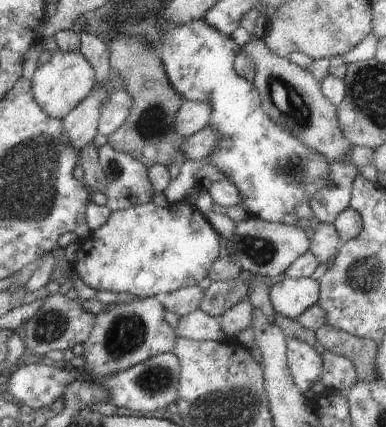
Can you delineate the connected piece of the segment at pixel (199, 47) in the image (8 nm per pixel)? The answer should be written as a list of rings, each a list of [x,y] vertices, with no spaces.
[[[206,19],[195,20],[182,26],[169,24],[168,22],[166,22],[165,25],[166,31],[164,32],[164,40],[160,46],[161,49],[159,49],[159,51],[162,58],[162,64],[165,66],[171,85],[174,86],[174,88],[182,95],[183,99],[185,100],[210,103],[213,108],[213,117],[209,122],[209,127],[213,128],[217,133],[223,135],[223,137],[219,140],[217,147],[214,149],[214,152],[211,153],[207,159],[209,159],[210,163],[215,167],[218,167],[226,175],[228,180],[232,181],[233,185],[235,185],[235,187],[237,187],[237,189],[240,191],[241,206],[243,209],[245,209],[248,216],[255,216],[265,220],[266,222],[277,222],[280,224],[285,224],[286,226],[297,225],[296,221],[298,219],[297,216],[295,216],[295,206],[299,205],[299,203],[309,202],[320,190],[328,185],[330,161],[327,161],[324,156],[314,152],[312,149],[309,149],[309,147],[307,147],[302,141],[299,141],[299,139],[297,139],[297,137],[292,134],[292,131],[288,127],[273,121],[262,104],[262,97],[260,96],[257,83],[255,81],[248,81],[247,79],[241,77],[241,75],[237,75],[237,73],[235,73],[235,67],[233,67],[233,63],[235,63],[235,57],[237,57],[237,53],[242,51],[242,47],[233,41],[233,37],[221,33],[221,31],[218,29],[211,27],[206,22]]]

